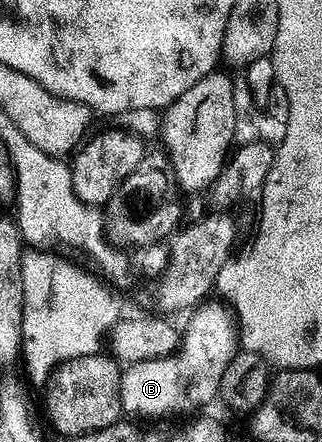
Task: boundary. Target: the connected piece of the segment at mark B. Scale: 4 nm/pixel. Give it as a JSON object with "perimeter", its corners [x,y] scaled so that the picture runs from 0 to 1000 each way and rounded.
{"perimeter":[[[683,679],[637,681],[609,692],[578,740],[559,760],[559,783],[519,808],[488,814],[444,814],[432,824],[398,828],[373,851],[370,891],[382,932],[391,941],[438,939],[450,948],[481,948],[512,939],[575,939],[615,932],[630,916],[668,907],[680,887],[680,862],[699,830],[720,817],[742,790],[739,738],[724,706]]]}

